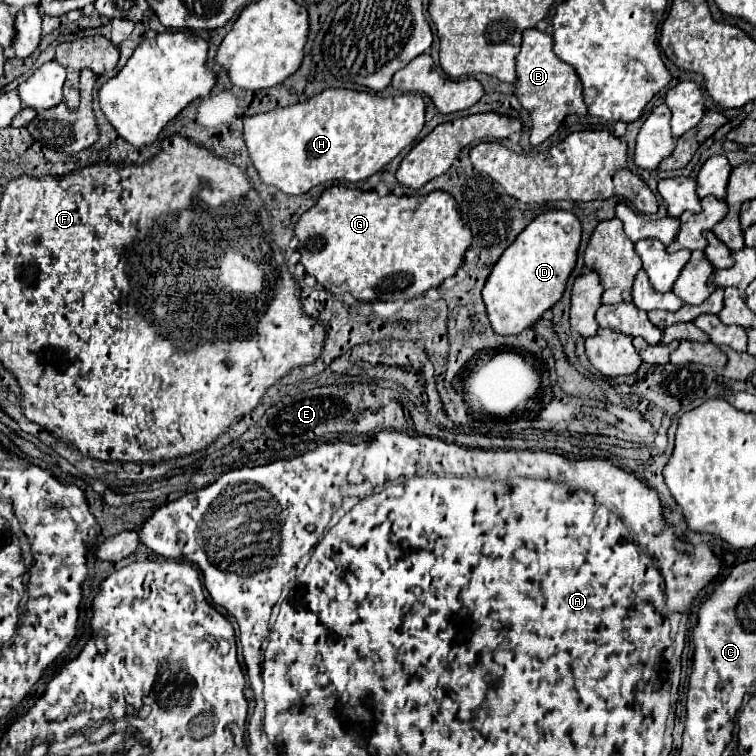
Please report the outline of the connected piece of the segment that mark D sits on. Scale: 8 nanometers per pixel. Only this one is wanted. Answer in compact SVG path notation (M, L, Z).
M549 210L541 216L537 216L533 220L533 224L529 224L529 228L525 228L525 232L521 232L521 236L517 236L517 240L501 254L501 260L493 266L493 272L489 274L485 288L483 288L483 302L485 302L493 332L497 332L497 334L523 332L525 328L535 324L543 316L543 312L549 310L563 296L565 282L577 262L579 240L581 240L581 224L579 224L577 216L573 216L571 212L565 212L565 210Z

